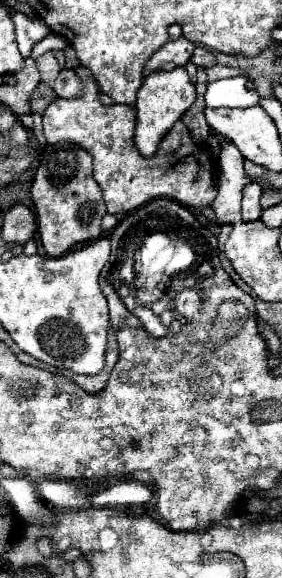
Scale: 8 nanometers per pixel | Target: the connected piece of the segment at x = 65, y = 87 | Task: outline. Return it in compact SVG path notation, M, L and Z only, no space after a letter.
M62 69L54 84L54 91L58 97L74 99L84 91L84 79L76 75L74 69Z

